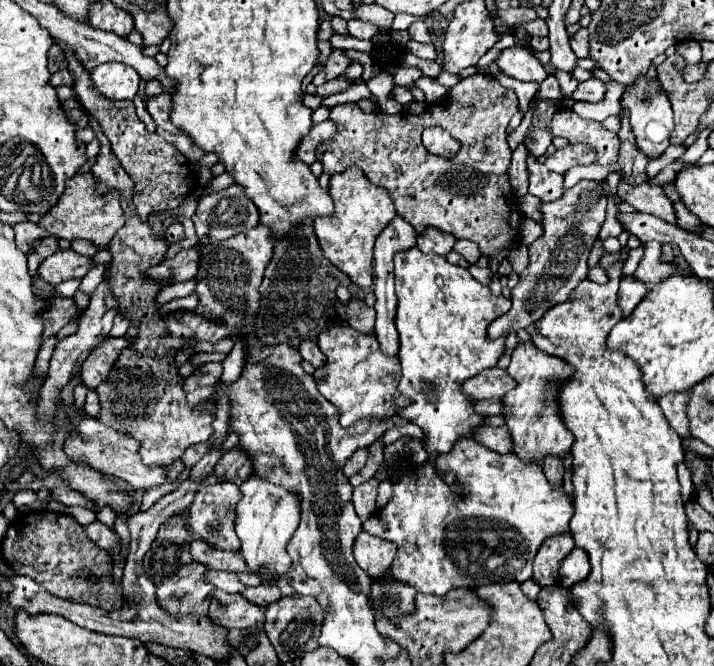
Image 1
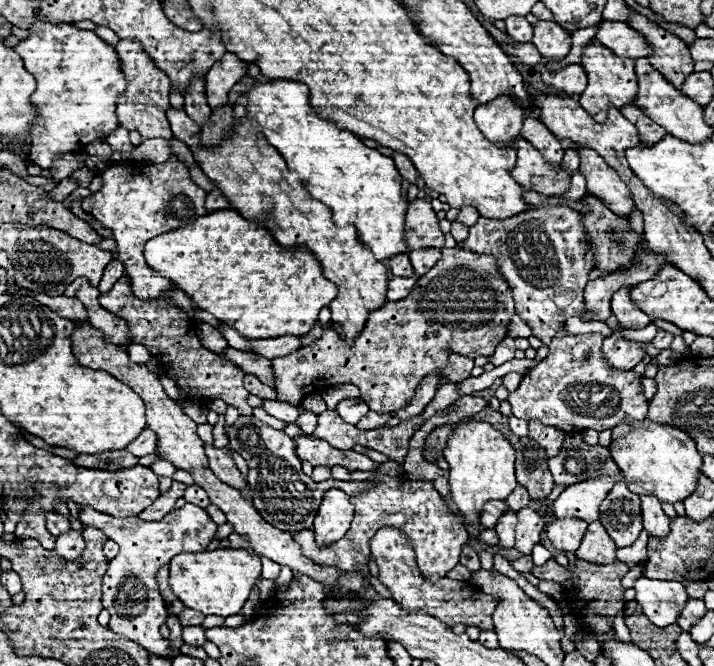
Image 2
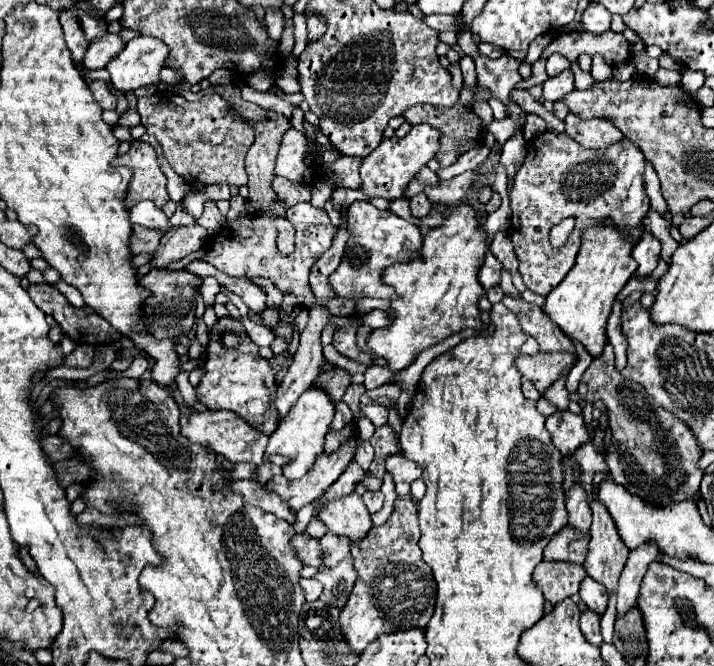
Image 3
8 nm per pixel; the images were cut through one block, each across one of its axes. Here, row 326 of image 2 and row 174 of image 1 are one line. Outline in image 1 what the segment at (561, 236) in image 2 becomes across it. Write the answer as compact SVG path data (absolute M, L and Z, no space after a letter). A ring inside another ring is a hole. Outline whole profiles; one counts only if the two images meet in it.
M528 158L528 172L530 172L530 194L540 198L542 202L558 200L564 194L564 178L546 166L538 164L538 160Z

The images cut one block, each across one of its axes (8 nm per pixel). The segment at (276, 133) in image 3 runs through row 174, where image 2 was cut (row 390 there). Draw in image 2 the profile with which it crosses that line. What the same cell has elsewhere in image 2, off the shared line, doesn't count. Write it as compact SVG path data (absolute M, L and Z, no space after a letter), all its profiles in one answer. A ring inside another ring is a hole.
M246 374L244 386L246 386L246 390L248 390L250 394L254 394L254 396L258 396L258 398L264 398L264 400L272 400L272 396L276 396L274 388L262 384L262 382L260 382L256 376L252 376L252 374Z

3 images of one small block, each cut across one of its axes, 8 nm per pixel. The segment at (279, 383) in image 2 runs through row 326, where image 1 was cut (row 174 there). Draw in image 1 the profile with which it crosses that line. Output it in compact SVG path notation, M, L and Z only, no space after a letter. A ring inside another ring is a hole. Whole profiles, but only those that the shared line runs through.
M482 74L460 80L448 92L448 96L452 98L444 98L428 106L418 116L410 112L390 116L380 110L364 112L358 108L358 104L336 104L330 112L330 120L336 124L336 136L324 140L324 144L316 148L316 160L322 164L322 170L328 176L344 172L346 166L358 166L374 186L386 188L390 192L398 216L402 216L416 230L416 234L424 234L428 228L436 228L440 232L452 234L454 238L472 240L478 244L484 256L492 256L518 238L522 218L518 198L510 190L508 182L512 150L506 142L506 126L518 110L518 98L514 90L504 88L498 80ZM428 126L440 126L448 130L462 144L460 152L454 158L440 158L430 154L422 144L422 130Z

